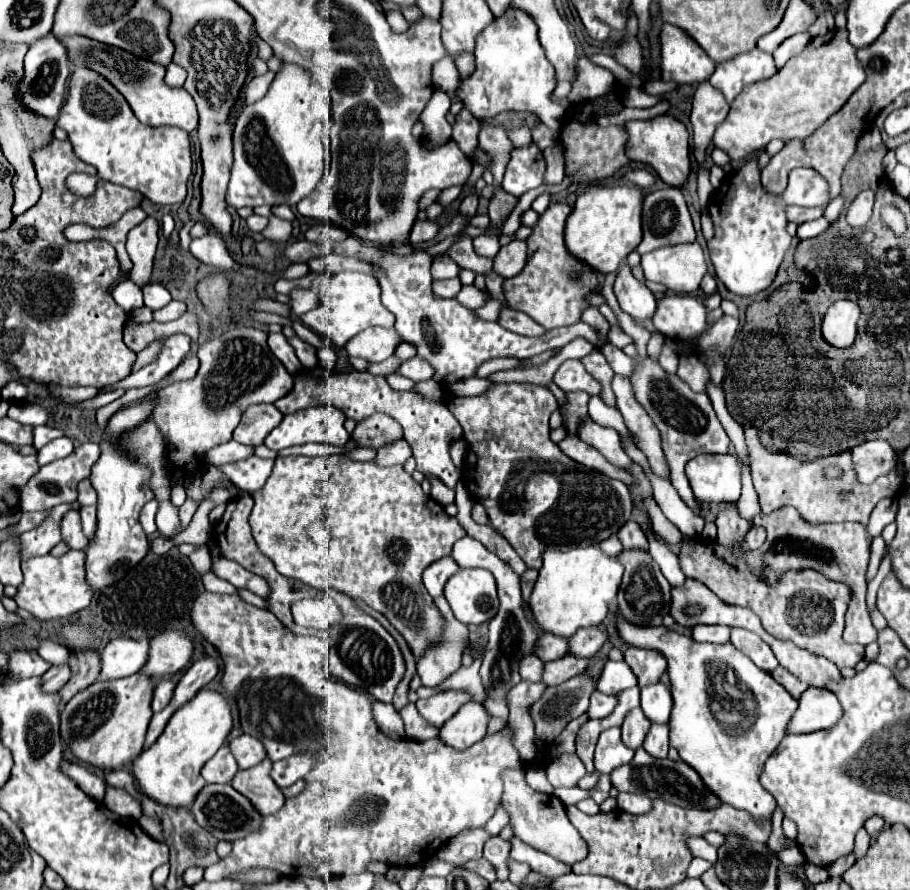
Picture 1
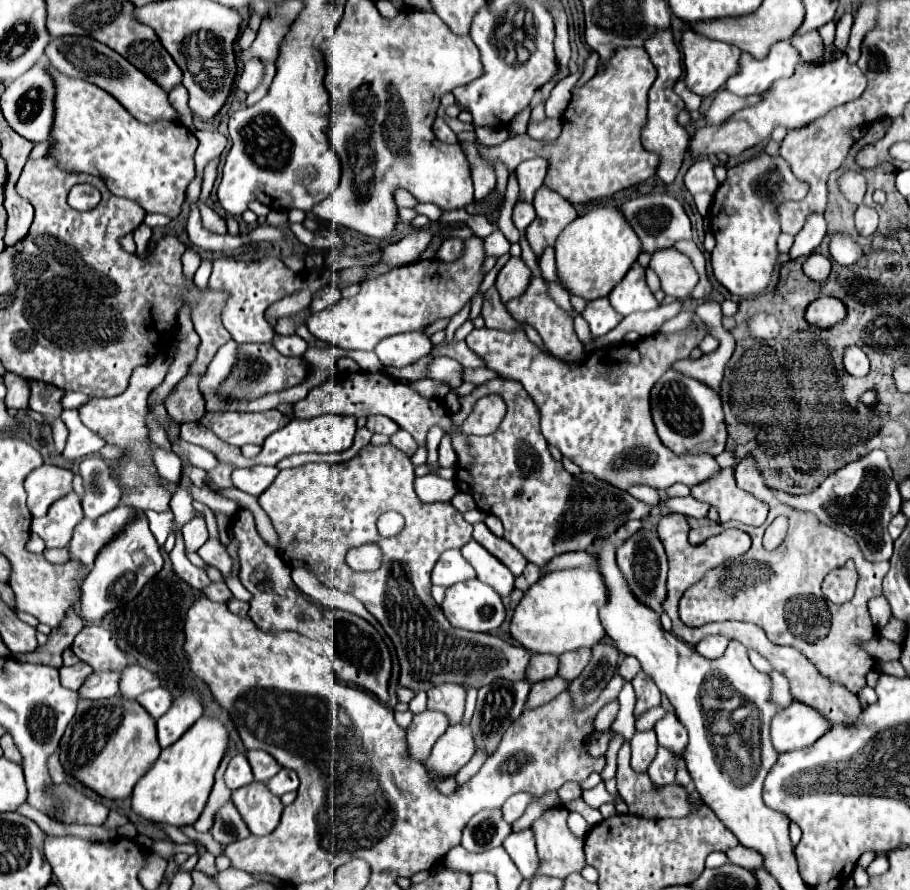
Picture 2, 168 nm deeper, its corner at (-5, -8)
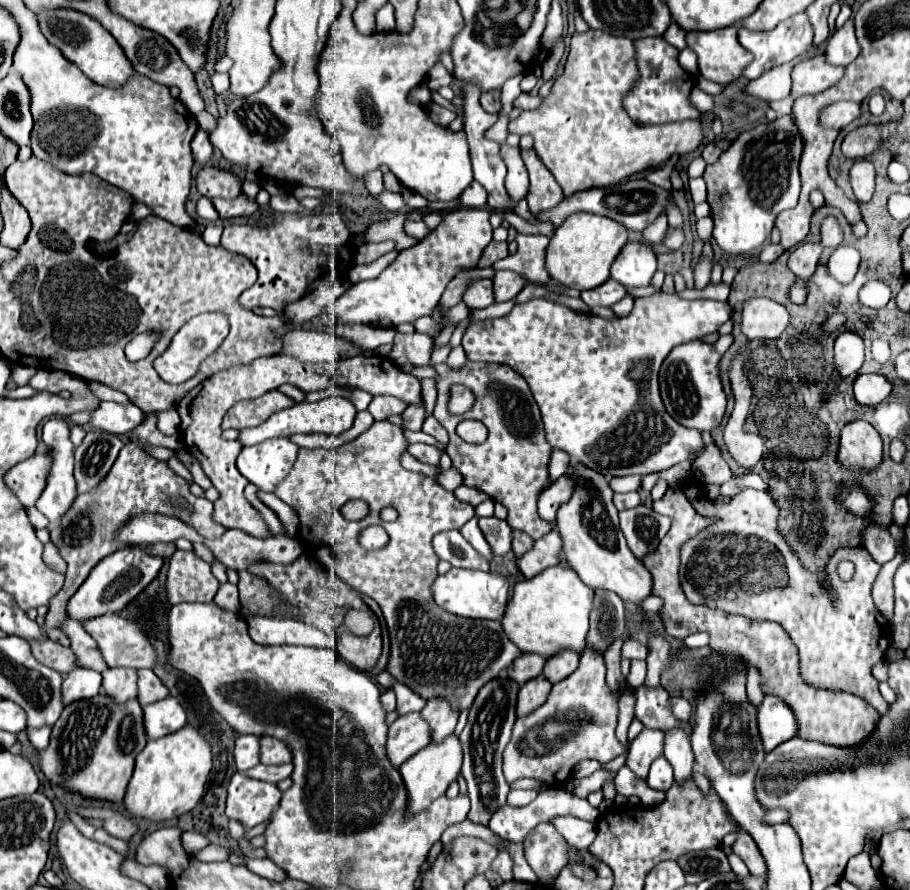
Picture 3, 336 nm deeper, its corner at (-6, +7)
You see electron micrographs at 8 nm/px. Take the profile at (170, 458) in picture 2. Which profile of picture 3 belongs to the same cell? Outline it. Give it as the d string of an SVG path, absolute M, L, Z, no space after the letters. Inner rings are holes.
M175 408L159 412L159 420L157 420L157 428L161 430L161 434L177 434L179 432L179 414Z

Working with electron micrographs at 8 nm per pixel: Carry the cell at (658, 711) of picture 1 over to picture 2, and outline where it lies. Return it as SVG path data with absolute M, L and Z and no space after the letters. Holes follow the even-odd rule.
M670 711L662 721L656 723L654 727L656 735L658 735L658 743L660 747L672 751L680 761L684 757L684 747L688 743L688 735L684 731L684 725L678 721L678 717Z

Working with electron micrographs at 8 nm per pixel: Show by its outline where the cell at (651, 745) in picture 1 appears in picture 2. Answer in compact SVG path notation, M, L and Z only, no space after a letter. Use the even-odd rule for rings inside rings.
M664 747L658 749L656 759L648 767L648 777L652 779L654 787L664 787L664 785L672 785L674 783L676 763L678 761L670 755L668 749L664 749Z

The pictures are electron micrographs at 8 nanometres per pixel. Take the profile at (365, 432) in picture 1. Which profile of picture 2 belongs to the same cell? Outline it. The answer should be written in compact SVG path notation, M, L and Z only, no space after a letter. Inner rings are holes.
M372 415L372 417L368 417L366 427L368 427L372 433L384 433L384 435L392 435L392 433L396 433L396 431L400 429L392 419L382 417L382 415Z

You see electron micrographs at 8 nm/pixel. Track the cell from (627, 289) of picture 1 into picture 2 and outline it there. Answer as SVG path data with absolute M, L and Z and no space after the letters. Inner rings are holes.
M634 263L626 277L610 291L608 295L612 307L620 311L620 315L628 315L630 311L650 311L658 307L652 291L646 285L644 267Z

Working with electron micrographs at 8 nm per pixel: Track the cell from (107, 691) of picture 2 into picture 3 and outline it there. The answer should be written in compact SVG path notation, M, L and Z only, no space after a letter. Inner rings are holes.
M75 668L63 680L63 696L65 704L81 698L91 698L101 690L103 676L97 670L89 668Z

